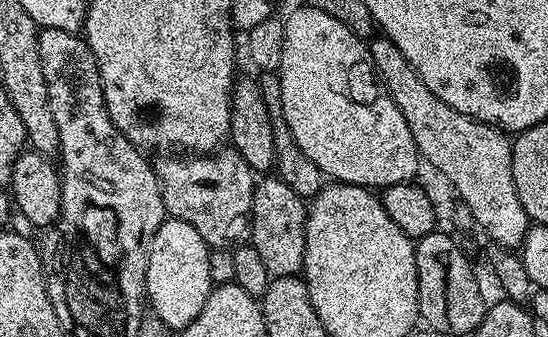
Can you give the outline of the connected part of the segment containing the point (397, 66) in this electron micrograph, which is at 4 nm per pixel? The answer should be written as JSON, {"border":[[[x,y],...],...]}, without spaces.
{"border":[[[384,36],[374,37],[368,43],[368,48],[371,52],[371,60],[377,69],[377,77],[387,88],[391,100],[395,100],[399,112],[403,112],[403,120],[407,120],[407,128],[411,128],[411,136],[417,145],[418,155],[424,161],[435,164],[435,168],[439,168],[439,172],[443,172],[443,176],[447,176],[447,180],[455,184],[458,199],[471,208],[474,223],[478,227],[482,226],[489,233],[490,243],[508,248],[520,247],[531,223],[527,212],[523,212],[523,204],[519,204],[519,192],[515,192],[514,173],[511,172],[513,150],[510,137],[496,126],[488,126],[471,116],[463,116],[463,112],[455,112],[451,104],[443,104],[443,100],[439,100],[439,96],[435,96],[435,92],[431,92],[427,84],[423,84],[419,72],[415,72],[415,68],[407,64],[407,56],[403,56],[403,52],[395,48],[391,39]]]}

